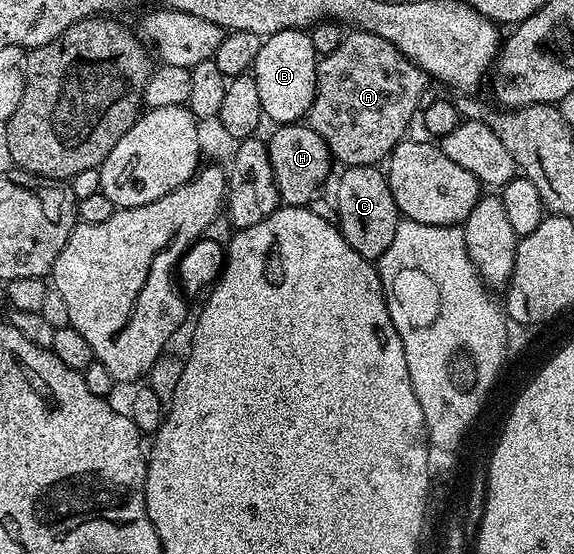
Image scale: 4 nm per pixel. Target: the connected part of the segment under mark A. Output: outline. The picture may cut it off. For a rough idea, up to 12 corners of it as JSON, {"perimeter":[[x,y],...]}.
{"perimeter":[[353,30],[317,62],[308,125],[339,164],[375,166],[428,76]]}

